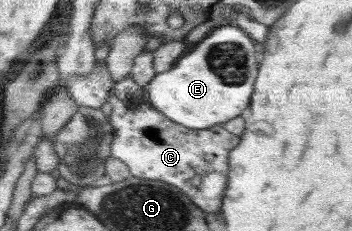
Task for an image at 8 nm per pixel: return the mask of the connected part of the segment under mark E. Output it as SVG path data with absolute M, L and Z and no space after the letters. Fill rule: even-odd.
M221 25L192 45L169 71L156 74L143 87L142 97L172 122L191 129L208 129L249 107L259 65L255 40L239 26Z

